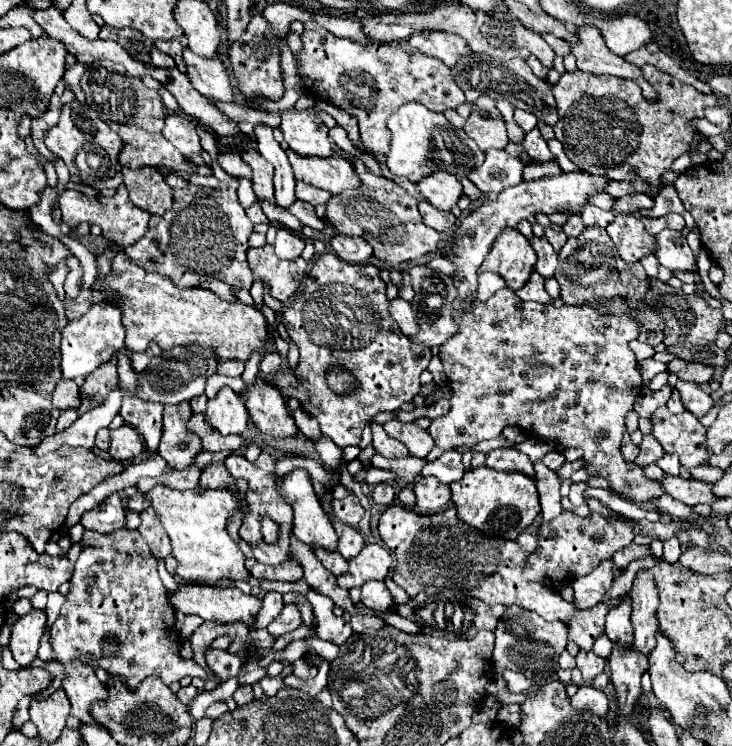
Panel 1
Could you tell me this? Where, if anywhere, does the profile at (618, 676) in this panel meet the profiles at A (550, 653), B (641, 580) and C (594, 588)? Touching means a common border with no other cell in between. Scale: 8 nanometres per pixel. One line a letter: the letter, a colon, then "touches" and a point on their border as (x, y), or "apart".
A: apart
B: touches (639, 651)
C: apart

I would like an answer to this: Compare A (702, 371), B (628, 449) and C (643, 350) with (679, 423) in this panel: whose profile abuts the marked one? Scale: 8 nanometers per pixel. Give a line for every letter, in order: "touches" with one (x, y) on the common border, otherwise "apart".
A: apart
B: apart
C: apart

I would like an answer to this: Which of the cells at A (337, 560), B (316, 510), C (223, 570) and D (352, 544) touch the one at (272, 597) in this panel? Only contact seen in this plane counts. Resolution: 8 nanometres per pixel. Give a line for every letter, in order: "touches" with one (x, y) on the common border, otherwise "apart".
A: apart
B: apart
C: apart
D: apart

